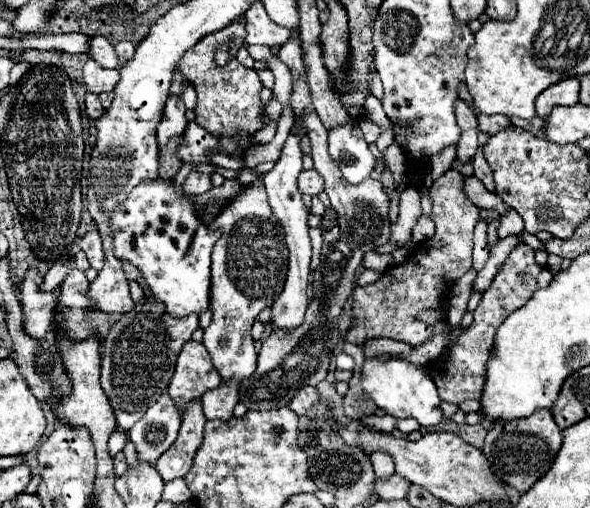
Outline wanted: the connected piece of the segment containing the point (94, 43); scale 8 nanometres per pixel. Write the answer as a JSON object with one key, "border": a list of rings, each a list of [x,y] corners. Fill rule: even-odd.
{"border":[[[90,36],[90,40],[88,40],[88,56],[92,60],[96,60],[104,68],[120,68],[118,58],[114,54],[114,48],[104,36]]]}

